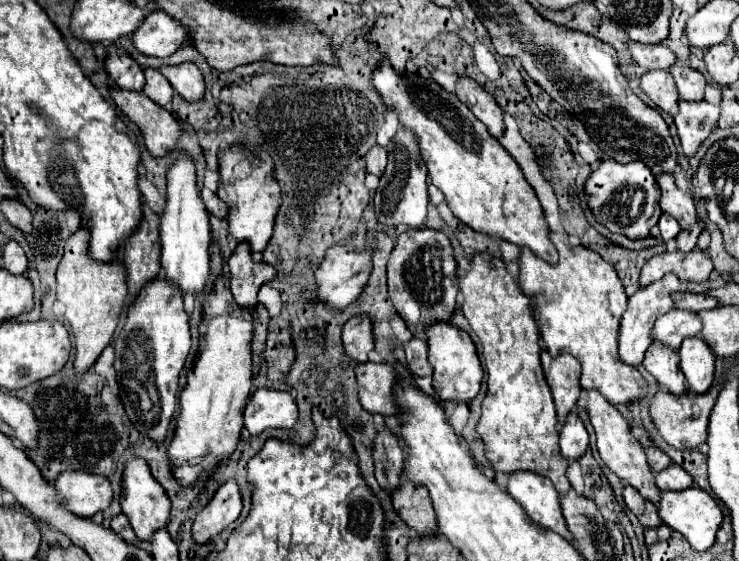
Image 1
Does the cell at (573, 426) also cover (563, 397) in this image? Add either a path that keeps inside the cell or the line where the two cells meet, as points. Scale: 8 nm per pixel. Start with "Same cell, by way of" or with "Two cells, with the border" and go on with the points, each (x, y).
Two cells, with the border (560, 426), (566, 421), (566, 418), (569, 416), (569, 413), (575, 410)

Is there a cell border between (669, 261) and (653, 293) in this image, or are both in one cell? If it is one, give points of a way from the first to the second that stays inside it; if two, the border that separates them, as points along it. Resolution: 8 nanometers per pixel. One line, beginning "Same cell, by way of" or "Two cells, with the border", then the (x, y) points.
Two cells, with the border (639, 286), (648, 286), (648, 284), (652, 284), (652, 282), (656, 282), (656, 280), (660, 280), (660, 278), (671, 273), (682, 280)

